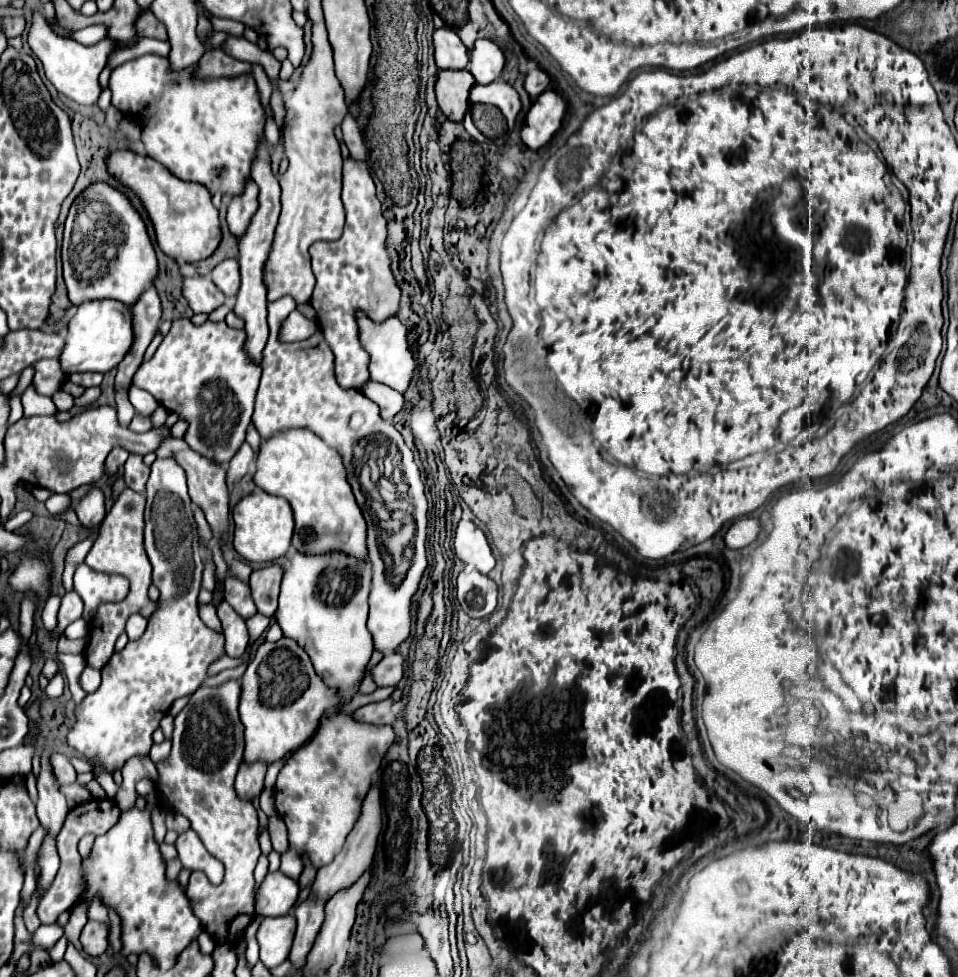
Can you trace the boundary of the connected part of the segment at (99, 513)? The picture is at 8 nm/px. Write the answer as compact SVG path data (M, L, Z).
M93 488L85 498L81 498L75 506L75 512L79 516L79 522L85 530L97 528L105 516L105 500L103 492L99 488Z

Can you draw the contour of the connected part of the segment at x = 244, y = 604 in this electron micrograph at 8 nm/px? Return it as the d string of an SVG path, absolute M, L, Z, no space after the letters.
M229 574L225 578L225 600L237 610L237 614L241 614L243 618L249 618L253 614L257 614L257 608L253 604L251 598L251 590L247 586L247 582L239 580L237 576Z

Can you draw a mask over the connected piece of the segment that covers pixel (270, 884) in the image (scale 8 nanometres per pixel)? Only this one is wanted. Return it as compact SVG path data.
M283 872L267 874L257 892L255 912L261 916L285 916L299 898L299 882Z

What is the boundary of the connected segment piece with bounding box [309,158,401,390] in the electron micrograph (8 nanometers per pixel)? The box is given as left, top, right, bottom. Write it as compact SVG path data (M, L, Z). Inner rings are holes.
M351 158L343 162L343 206L345 206L345 214L347 214L343 236L335 242L315 242L309 248L313 274L317 278L311 306L317 312L317 320L321 324L325 342L329 344L329 348L335 354L335 374L337 374L339 386L361 390L365 386L365 382L369 382L369 354L361 346L355 314L361 310L377 324L385 322L391 316L397 316L399 306L401 306L401 290L397 290L397 280L391 272L391 256L387 252L387 220L383 216L381 202L377 200L373 178L371 178L369 170L365 168L365 164L355 162Z

